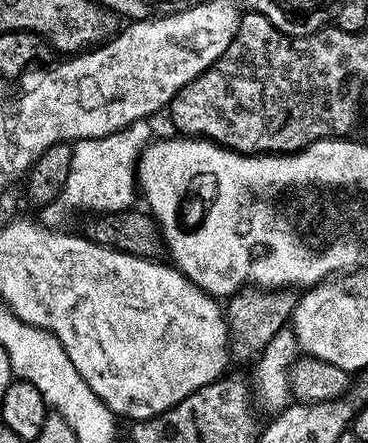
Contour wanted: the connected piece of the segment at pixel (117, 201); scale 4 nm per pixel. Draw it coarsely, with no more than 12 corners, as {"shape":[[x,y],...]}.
{"shape":[[149,119],[73,143],[63,190],[42,218],[59,227],[78,210],[135,202],[136,163]]}

